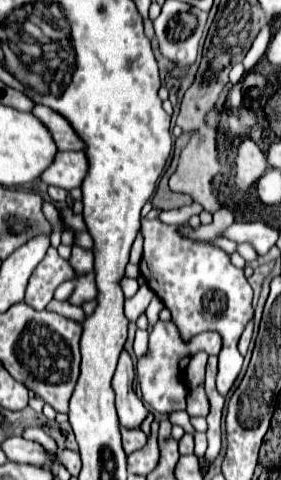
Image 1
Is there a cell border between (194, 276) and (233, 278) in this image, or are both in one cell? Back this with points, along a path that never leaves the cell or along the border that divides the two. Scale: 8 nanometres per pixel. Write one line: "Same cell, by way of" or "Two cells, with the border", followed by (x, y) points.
Same cell, by way of (214, 278)

